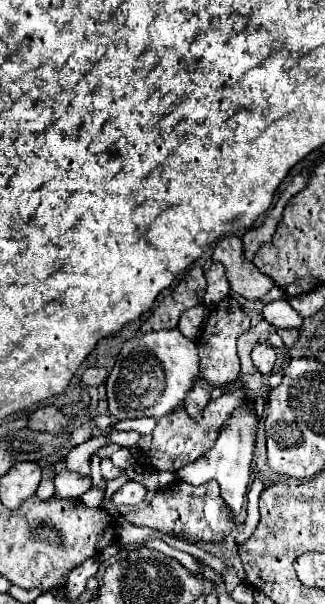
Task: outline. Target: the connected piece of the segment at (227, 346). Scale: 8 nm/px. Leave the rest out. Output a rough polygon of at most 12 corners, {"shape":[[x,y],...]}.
{"shape":[[232,295],[196,343],[200,373],[184,407],[195,421],[212,389],[238,379],[236,339],[250,317]]}

